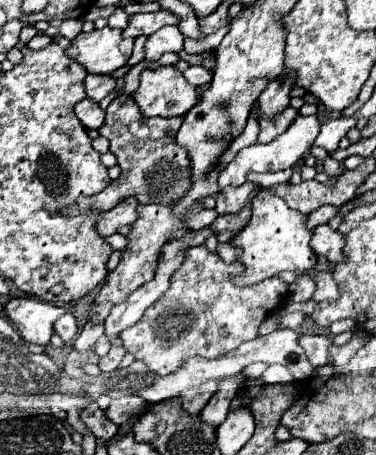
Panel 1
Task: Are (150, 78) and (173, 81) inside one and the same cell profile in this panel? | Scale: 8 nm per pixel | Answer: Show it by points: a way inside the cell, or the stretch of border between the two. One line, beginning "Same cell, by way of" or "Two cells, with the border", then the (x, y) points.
Same cell, by way of (162, 80)

